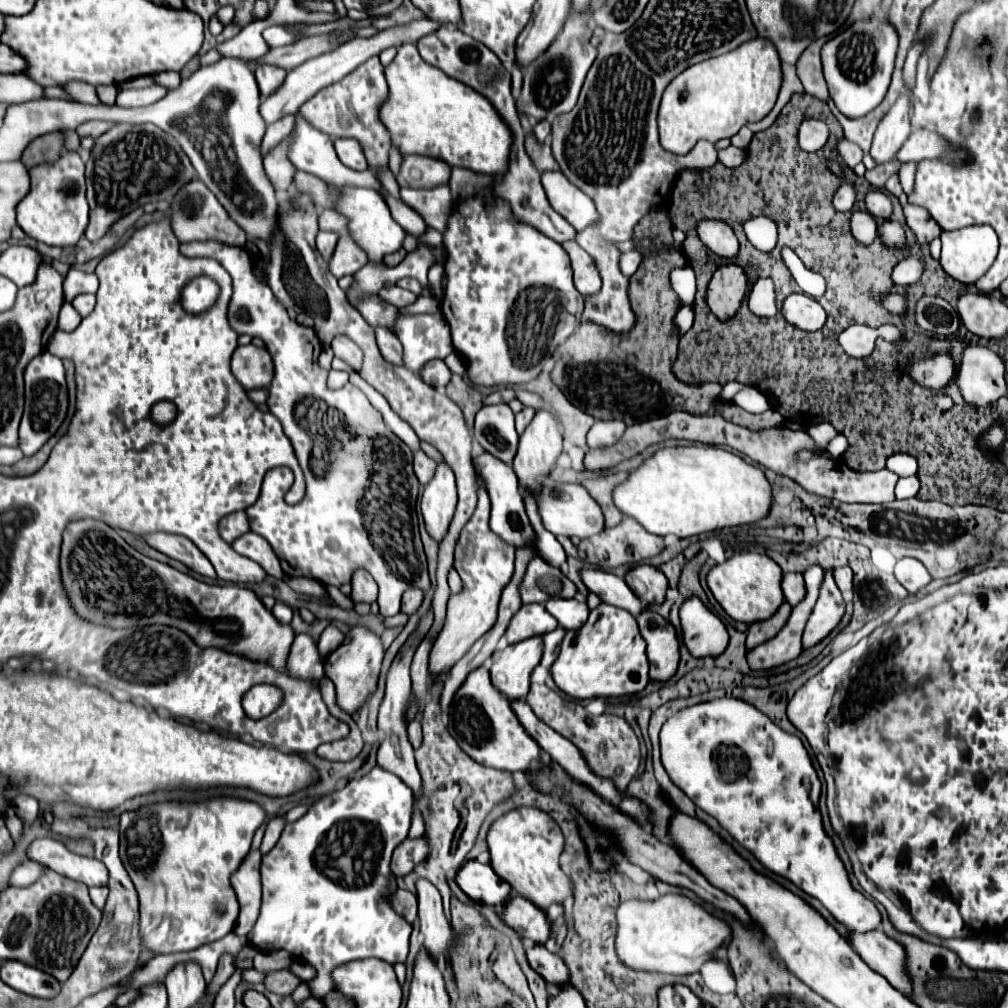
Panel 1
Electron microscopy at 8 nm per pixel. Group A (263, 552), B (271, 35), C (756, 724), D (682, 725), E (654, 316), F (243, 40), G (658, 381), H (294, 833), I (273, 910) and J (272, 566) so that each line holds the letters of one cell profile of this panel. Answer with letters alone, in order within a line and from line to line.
A J
B
C D
E G
F
H I

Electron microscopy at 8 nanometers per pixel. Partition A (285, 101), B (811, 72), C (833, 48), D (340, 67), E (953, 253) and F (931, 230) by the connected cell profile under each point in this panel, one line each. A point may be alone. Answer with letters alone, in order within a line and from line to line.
A D
B
C
E
F

